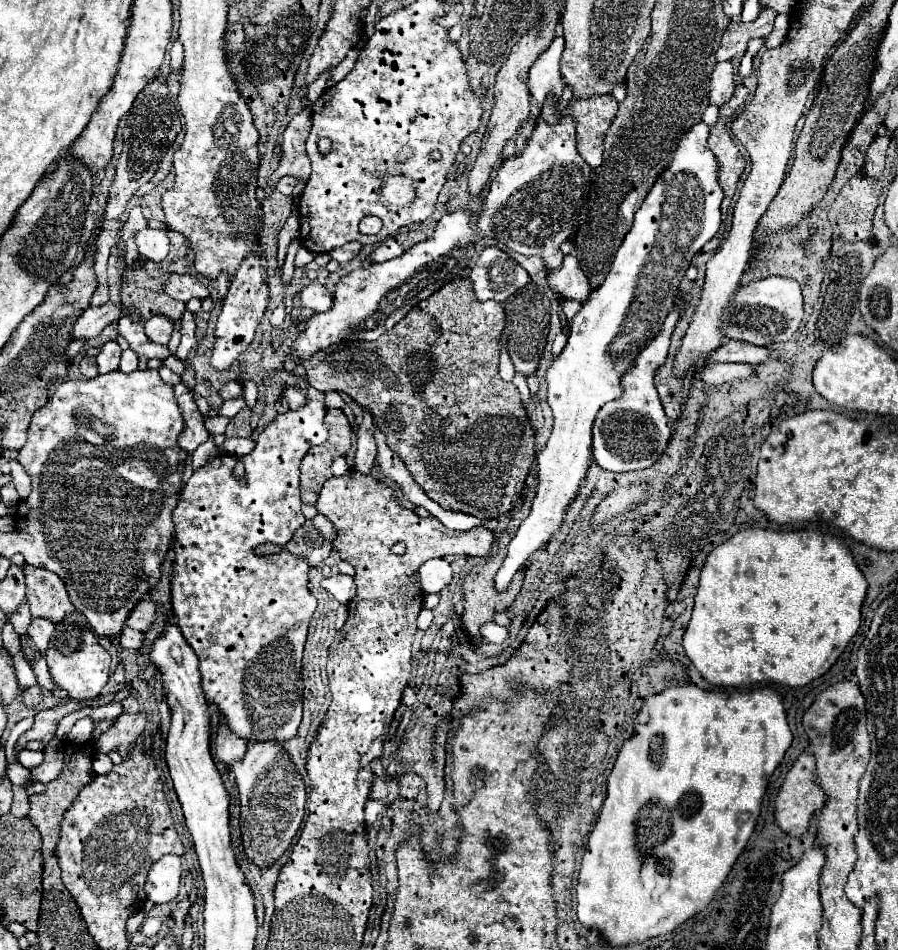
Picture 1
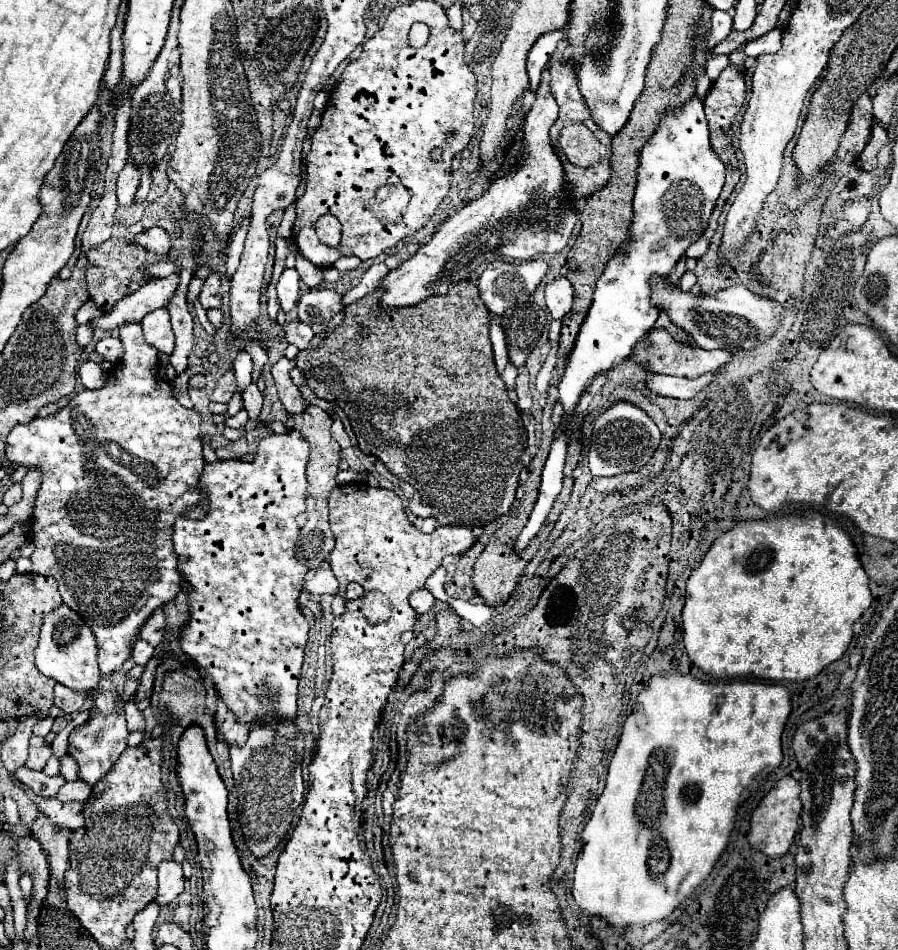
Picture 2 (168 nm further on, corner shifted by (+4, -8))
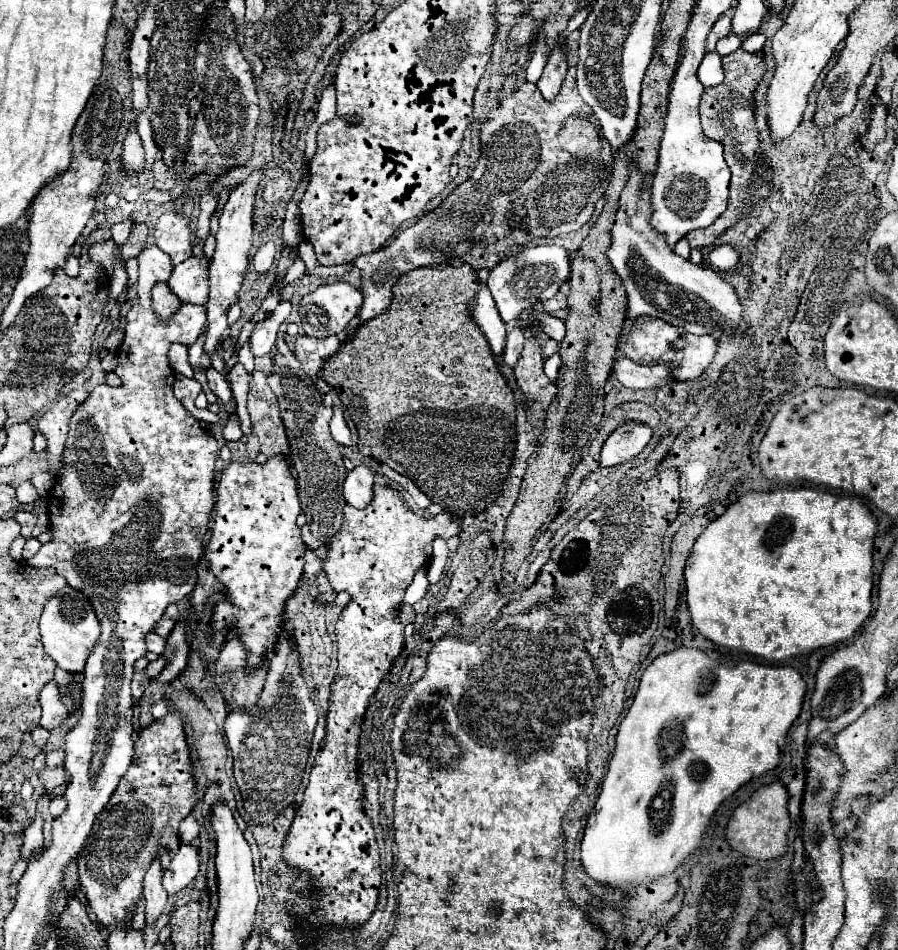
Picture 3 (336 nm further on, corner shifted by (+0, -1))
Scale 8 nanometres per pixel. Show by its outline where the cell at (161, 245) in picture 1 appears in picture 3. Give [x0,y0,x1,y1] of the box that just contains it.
[155,199,193,267]

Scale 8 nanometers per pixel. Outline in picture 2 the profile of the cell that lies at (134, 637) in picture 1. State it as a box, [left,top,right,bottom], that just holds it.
[131,640,155,666]

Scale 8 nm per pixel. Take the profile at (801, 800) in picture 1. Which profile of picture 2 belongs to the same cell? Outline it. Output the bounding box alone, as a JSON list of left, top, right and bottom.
[749,776,801,858]

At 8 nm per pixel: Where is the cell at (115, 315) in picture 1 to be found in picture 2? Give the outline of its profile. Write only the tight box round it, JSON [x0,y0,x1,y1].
[89,274,179,330]

